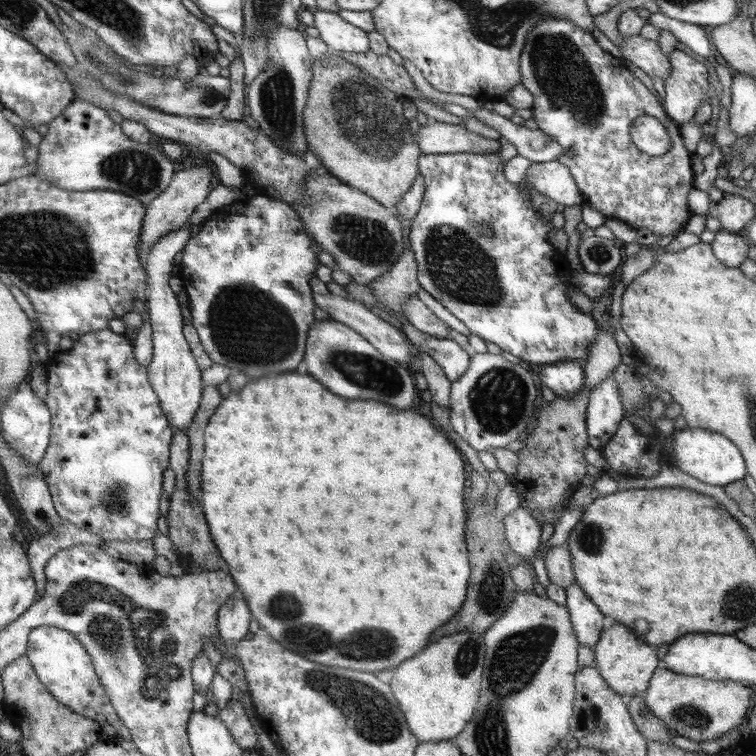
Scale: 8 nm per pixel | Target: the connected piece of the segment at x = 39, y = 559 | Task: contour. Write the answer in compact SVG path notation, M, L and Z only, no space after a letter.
M62 519L59 522L52 531L46 531L45 534L41 534L40 538L26 544L39 593L43 593L43 587L48 582L44 575L44 566L49 558L56 555L56 552L78 544L101 546L104 543L100 536L91 534L88 529L78 529L76 525Z

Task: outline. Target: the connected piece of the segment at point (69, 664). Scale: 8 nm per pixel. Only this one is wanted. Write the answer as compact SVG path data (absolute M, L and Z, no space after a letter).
M55 626L38 627L29 635L28 652L24 656L30 659L30 664L40 682L58 702L82 716L96 720L102 730L115 738L116 742L133 741L132 732L114 709L113 701L96 671L93 658L85 646L82 646L77 635Z

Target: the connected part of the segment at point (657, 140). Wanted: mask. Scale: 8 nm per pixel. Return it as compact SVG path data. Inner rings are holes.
M638 116L629 131L633 144L649 156L662 156L671 150L671 139L663 124L655 116Z

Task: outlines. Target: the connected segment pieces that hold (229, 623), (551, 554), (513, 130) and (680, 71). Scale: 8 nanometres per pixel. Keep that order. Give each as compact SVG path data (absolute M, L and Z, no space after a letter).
M235 596L225 602L220 611L220 631L222 639L242 640L248 634L250 624L249 604Z
M565 545L552 547L547 551L544 560L550 582L564 589L574 584L576 575L574 574L573 557Z
M489 105L472 110L474 117L498 131L501 137L516 147L518 156L534 163L552 162L563 153L558 142L538 130L529 130L524 125L514 124L510 118L494 112Z
M682 50L668 54L672 73L665 82L665 111L678 123L693 120L698 106L709 100L709 70Z

